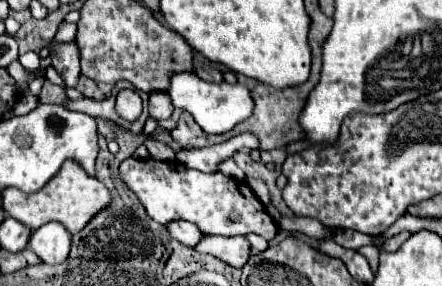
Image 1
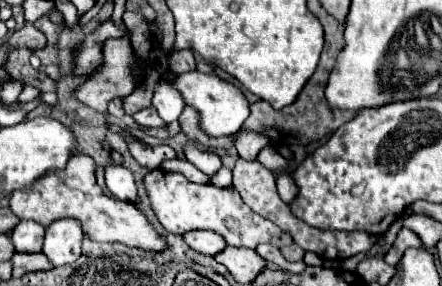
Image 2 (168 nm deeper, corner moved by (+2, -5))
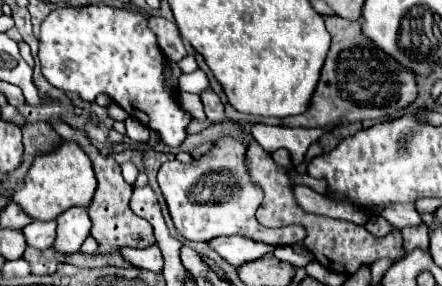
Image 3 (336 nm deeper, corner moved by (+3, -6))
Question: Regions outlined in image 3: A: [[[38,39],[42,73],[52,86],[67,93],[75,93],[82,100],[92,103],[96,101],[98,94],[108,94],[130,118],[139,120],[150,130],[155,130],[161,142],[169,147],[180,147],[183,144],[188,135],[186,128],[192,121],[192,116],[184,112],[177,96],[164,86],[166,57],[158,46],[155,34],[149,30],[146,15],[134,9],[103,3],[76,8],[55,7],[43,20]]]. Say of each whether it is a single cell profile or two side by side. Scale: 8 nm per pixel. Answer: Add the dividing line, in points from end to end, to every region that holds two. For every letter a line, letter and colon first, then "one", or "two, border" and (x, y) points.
A: one

